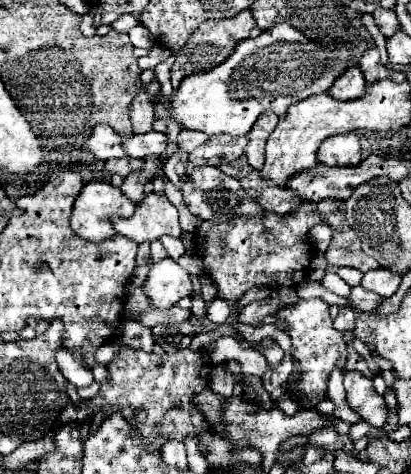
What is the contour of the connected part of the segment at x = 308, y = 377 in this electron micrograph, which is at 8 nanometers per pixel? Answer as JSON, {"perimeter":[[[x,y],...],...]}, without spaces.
{"perimeter":[[[312,298],[312,300],[298,300],[296,304],[290,304],[286,308],[280,308],[276,312],[278,320],[282,320],[282,324],[278,324],[280,330],[284,330],[290,340],[292,340],[292,360],[294,364],[298,364],[292,372],[292,376],[300,374],[300,382],[298,382],[298,392],[306,398],[304,406],[308,408],[316,408],[316,404],[320,400],[326,398],[326,384],[328,378],[332,374],[332,370],[338,368],[346,368],[346,358],[348,358],[348,350],[346,350],[346,340],[344,334],[338,332],[332,326],[332,318],[328,314],[328,304],[320,298]]]}

